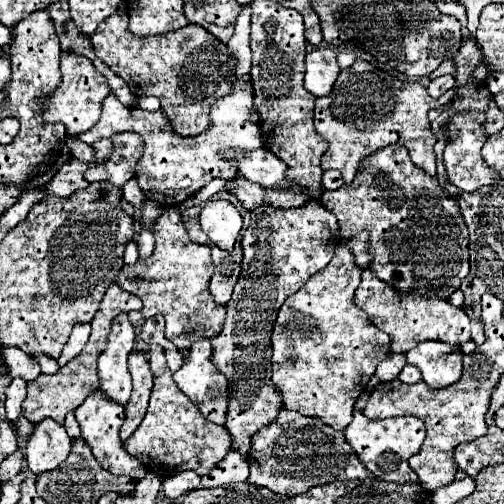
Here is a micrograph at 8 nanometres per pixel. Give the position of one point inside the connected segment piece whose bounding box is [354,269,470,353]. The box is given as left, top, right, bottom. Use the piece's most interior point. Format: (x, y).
(408, 319)

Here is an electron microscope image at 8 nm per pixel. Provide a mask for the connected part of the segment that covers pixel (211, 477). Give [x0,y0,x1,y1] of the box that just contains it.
[200,451,250,487]

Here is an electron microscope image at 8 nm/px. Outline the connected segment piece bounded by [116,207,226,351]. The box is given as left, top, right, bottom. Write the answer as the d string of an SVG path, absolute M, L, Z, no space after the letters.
M170 207L166 209L154 227L156 249L152 257L146 261L138 261L134 265L124 265L116 283L126 291L138 295L144 301L142 315L166 317L166 337L180 349L186 351L196 339L212 337L220 331L224 323L224 305L216 305L210 291L208 281L212 277L212 257L208 245L196 245L188 239L180 213Z

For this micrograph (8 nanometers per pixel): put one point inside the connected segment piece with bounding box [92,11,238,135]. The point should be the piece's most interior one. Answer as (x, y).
(189, 69)

